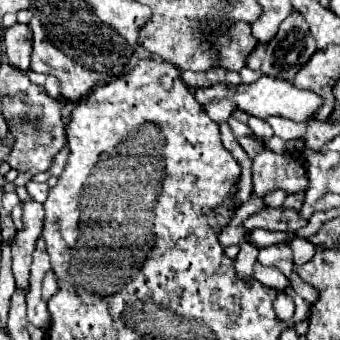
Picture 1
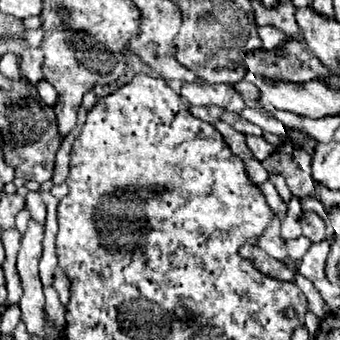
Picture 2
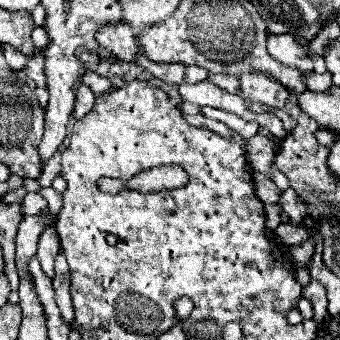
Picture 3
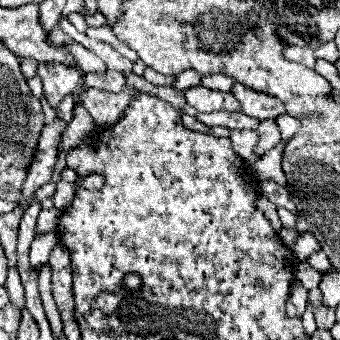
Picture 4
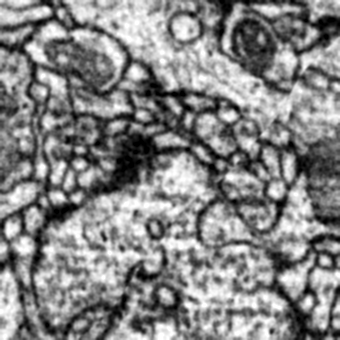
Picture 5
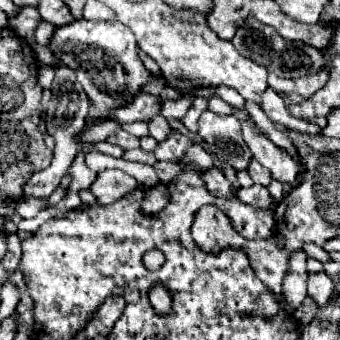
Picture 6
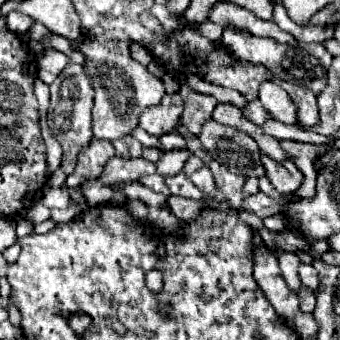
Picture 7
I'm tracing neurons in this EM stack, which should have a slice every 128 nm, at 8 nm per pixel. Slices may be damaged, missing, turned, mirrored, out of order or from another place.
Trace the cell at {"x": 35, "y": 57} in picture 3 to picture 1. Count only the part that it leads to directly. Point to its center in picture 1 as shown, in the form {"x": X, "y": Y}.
{"x": 17, "y": 39}

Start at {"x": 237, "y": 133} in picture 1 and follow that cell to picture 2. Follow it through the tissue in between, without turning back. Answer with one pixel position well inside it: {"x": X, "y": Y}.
{"x": 262, "y": 150}

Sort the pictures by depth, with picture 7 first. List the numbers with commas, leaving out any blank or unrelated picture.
7, 6, 5, 4, 3, 2, 1

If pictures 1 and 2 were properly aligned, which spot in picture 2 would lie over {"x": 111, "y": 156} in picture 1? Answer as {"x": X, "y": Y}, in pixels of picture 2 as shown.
{"x": 116, "y": 163}

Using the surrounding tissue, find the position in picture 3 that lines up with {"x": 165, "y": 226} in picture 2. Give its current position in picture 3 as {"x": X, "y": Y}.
{"x": 160, "y": 219}

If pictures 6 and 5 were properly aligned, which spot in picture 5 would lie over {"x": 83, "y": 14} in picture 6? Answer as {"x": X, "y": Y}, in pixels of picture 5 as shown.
{"x": 78, "y": 21}

